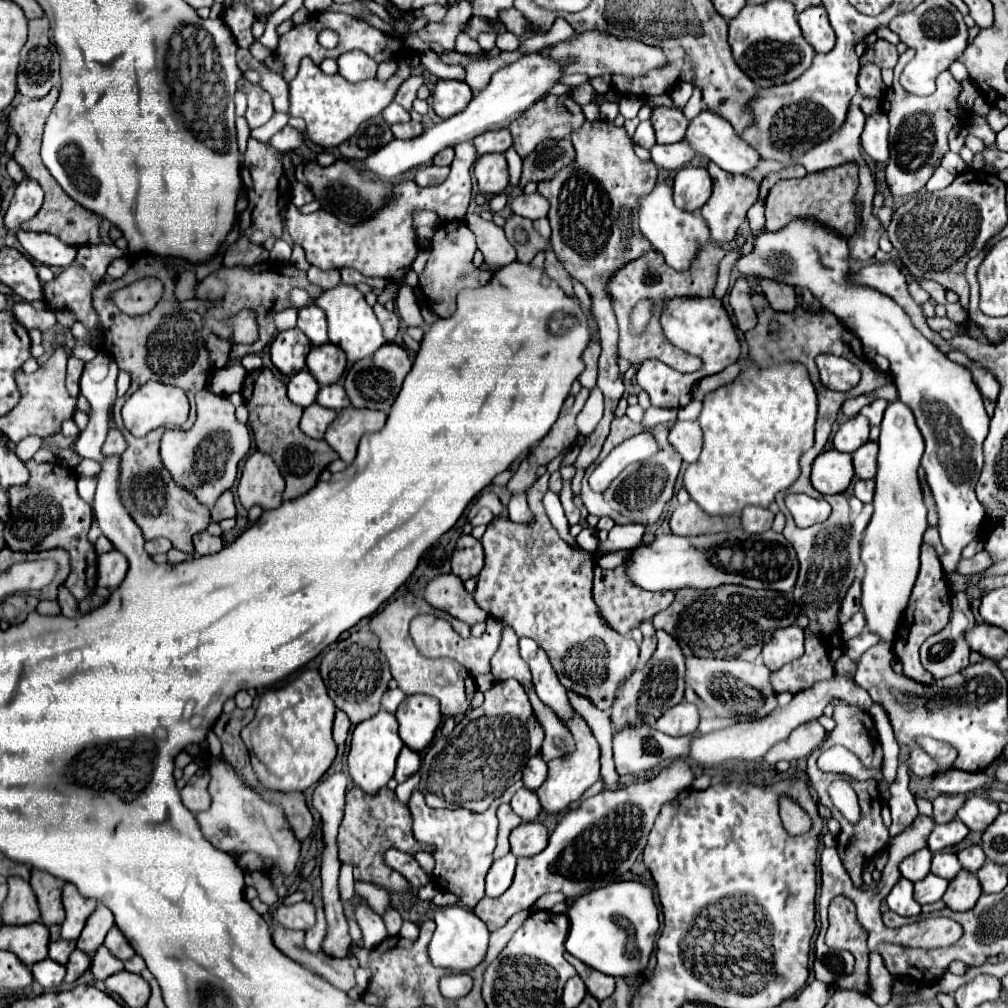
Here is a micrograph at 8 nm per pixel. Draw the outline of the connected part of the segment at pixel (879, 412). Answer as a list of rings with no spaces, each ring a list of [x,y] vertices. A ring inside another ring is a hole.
[[[875,399],[873,403],[869,403],[869,405],[863,407],[863,415],[871,421],[871,425],[879,425],[881,419],[883,419],[885,407],[887,407],[887,401],[885,399]]]

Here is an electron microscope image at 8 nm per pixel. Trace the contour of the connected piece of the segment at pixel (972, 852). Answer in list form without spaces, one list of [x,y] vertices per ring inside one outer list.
[[[971,845],[971,847],[963,849],[963,851],[959,851],[957,857],[959,857],[963,869],[967,869],[969,873],[977,873],[985,863],[985,853],[983,853],[983,849],[979,845]]]

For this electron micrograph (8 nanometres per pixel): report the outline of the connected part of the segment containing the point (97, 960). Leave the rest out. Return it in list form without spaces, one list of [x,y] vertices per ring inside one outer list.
[[[101,945],[97,949],[97,953],[93,955],[93,961],[91,961],[91,973],[97,977],[97,979],[107,979],[109,975],[113,973],[119,973],[123,969],[123,961],[119,961],[117,957],[111,955],[111,951]]]

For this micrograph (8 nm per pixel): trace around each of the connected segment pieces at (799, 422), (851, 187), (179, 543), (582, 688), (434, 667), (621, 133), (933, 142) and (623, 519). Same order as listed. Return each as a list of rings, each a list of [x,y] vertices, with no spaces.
[[[785,363],[771,365],[767,369],[745,369],[733,383],[723,385],[703,399],[703,411],[699,423],[703,429],[703,451],[699,459],[687,465],[683,485],[691,499],[709,515],[735,515],[747,505],[769,507],[781,489],[791,487],[799,477],[799,457],[813,447],[817,415],[817,395],[811,385],[809,373],[801,365]]]
[[[845,163],[833,169],[809,173],[801,179],[781,179],[773,185],[773,189],[767,195],[765,205],[765,217],[767,217],[767,231],[779,231],[789,221],[797,217],[811,217],[821,225],[827,225],[835,229],[843,237],[851,237],[855,233],[855,207],[853,197],[859,185],[857,167],[853,163]]]
[[[115,403],[115,409],[113,409],[113,415],[115,415],[115,427],[125,435],[127,439],[127,451],[121,455],[121,479],[119,479],[119,491],[121,491],[121,501],[125,503],[125,509],[129,511],[129,515],[133,515],[133,521],[141,527],[143,531],[143,537],[145,541],[149,539],[155,539],[155,537],[167,537],[173,547],[193,555],[195,549],[193,549],[193,535],[197,531],[205,531],[207,525],[211,523],[211,515],[209,515],[209,509],[203,505],[203,503],[197,503],[197,499],[193,499],[193,493],[185,487],[181,487],[179,483],[173,483],[173,477],[169,475],[169,471],[165,471],[163,463],[161,463],[161,455],[159,455],[159,435],[151,435],[145,443],[137,437],[133,437],[125,427],[123,427],[123,421],[121,421],[121,409],[117,409],[117,403]]]
[[[545,473],[531,489],[529,489],[529,507],[533,511],[531,523],[511,523],[507,517],[497,517],[487,525],[485,535],[481,537],[485,549],[485,567],[479,573],[476,589],[473,593],[475,602],[487,615],[493,615],[501,623],[513,627],[517,635],[531,637],[545,649],[559,681],[565,689],[587,695],[599,709],[607,711],[615,699],[615,689],[621,679],[635,671],[639,659],[639,647],[633,637],[619,635],[605,625],[605,621],[597,615],[597,605],[591,595],[593,587],[593,555],[583,551],[573,551],[549,523],[541,499],[547,491],[549,473]]]
[[[407,593],[403,597],[397,597],[395,601],[387,603],[379,613],[375,613],[369,621],[369,629],[379,637],[379,647],[381,653],[387,657],[389,669],[393,679],[397,681],[399,689],[405,695],[415,695],[415,693],[425,693],[431,695],[439,701],[441,705],[441,715],[445,717],[463,717],[465,711],[471,705],[471,699],[477,691],[473,677],[453,659],[427,659],[423,655],[419,655],[417,647],[413,645],[413,639],[409,637],[409,623],[415,615],[421,613],[433,613],[437,615],[439,611],[433,609],[425,599],[415,597],[413,593]]]
[[[585,121],[581,129],[571,133],[571,141],[577,151],[575,163],[559,171],[553,181],[541,181],[537,191],[551,203],[551,247],[561,265],[589,291],[593,315],[601,335],[597,387],[605,397],[605,413],[573,463],[575,469],[587,469],[601,453],[601,447],[609,435],[609,425],[615,417],[613,411],[623,395],[623,379],[617,365],[619,327],[607,285],[613,273],[619,271],[625,263],[631,263],[633,259],[639,259],[653,249],[649,239],[645,239],[637,227],[637,197],[649,195],[649,191],[653,191],[657,183],[657,167],[655,163],[641,161],[633,151],[633,143],[627,131],[607,121]]]
[[[908,48],[899,57],[899,63],[895,67],[893,85],[887,89],[885,97],[881,99],[881,107],[891,123],[891,131],[889,131],[891,157],[889,157],[885,175],[887,175],[889,189],[895,197],[907,197],[911,193],[917,193],[921,187],[925,187],[925,183],[929,181],[933,171],[939,167],[941,157],[949,151],[949,145],[947,145],[949,131],[953,127],[957,127],[959,123],[965,123],[963,115],[961,115],[961,111],[965,111],[965,109],[957,103],[961,85],[951,77],[949,71],[943,71],[937,77],[937,89],[929,97],[917,97],[913,93],[907,93],[899,85],[899,73],[903,71],[905,63],[909,63],[909,59],[912,59],[914,55],[915,50]]]
[[[665,425],[653,427],[653,435],[657,439],[659,451],[649,459],[647,465],[641,465],[635,473],[631,473],[631,477],[629,475],[625,477],[625,473],[621,473],[621,477],[617,477],[605,493],[591,491],[587,481],[583,481],[581,499],[583,499],[583,503],[591,515],[597,515],[597,517],[607,515],[617,525],[627,525],[627,523],[653,525],[661,517],[665,503],[671,501],[671,497],[673,497],[675,479],[677,479],[679,469],[681,469],[681,457],[677,455],[677,451],[667,441],[667,433],[669,433],[669,429]]]

